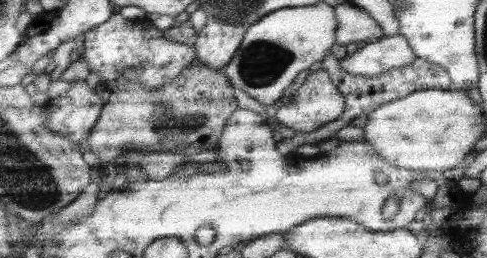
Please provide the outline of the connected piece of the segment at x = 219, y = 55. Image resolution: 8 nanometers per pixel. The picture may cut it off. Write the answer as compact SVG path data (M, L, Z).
M210 17L194 45L198 59L210 69L226 69L236 57L236 51L242 47L246 33L248 29L244 25L232 25L218 17Z

